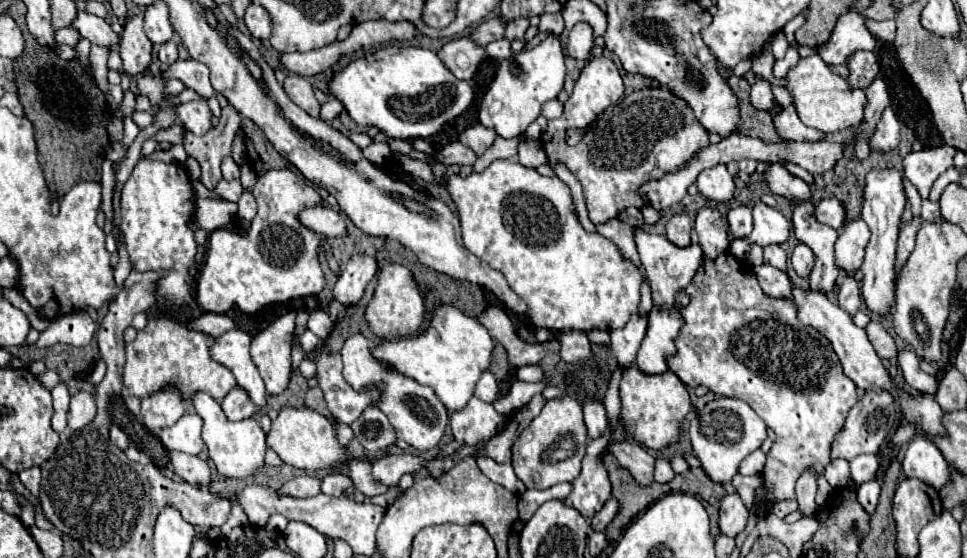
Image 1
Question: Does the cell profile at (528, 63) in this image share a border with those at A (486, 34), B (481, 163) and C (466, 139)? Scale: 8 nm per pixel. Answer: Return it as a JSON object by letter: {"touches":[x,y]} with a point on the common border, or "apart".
{"A":"apart","B":{"touches":[507,137]},"C":{"touches":[488,127]}}

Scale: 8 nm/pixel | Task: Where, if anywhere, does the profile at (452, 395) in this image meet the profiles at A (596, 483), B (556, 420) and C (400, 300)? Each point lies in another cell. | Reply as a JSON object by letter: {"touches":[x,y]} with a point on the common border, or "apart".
{"A":"apart","B":"apart","C":{"touches":[405,336]}}

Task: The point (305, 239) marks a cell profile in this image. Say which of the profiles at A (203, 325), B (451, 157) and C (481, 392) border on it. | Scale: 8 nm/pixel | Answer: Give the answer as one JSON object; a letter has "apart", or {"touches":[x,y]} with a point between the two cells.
{"A":{"touches":[213,312]},"B":"apart","C":"apart"}

